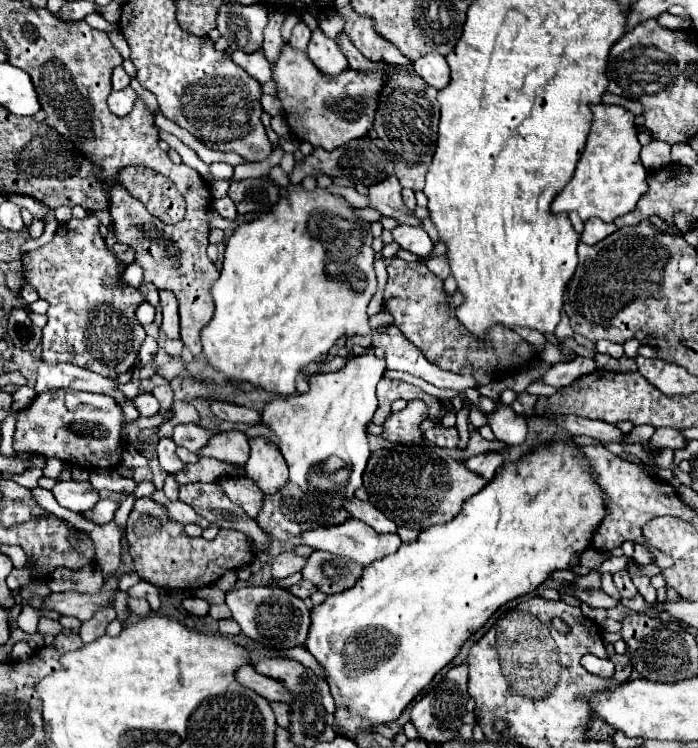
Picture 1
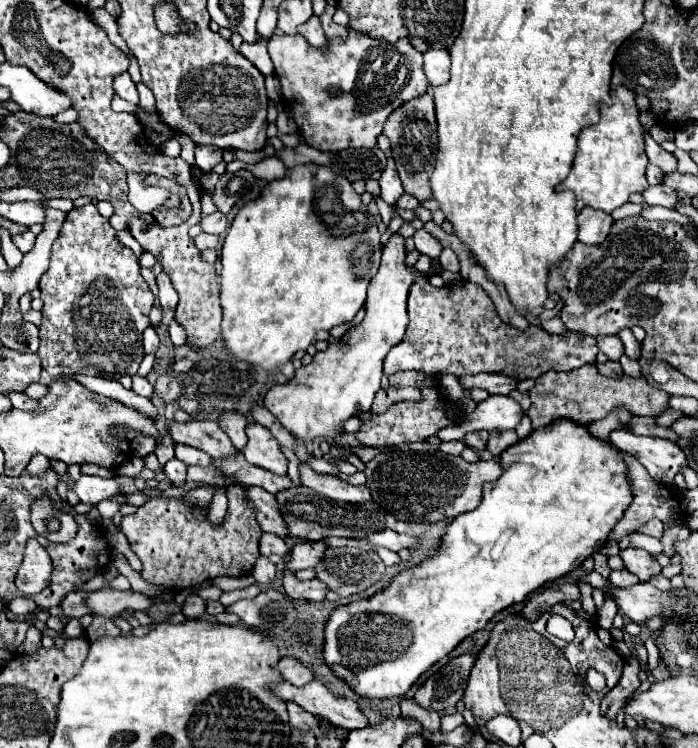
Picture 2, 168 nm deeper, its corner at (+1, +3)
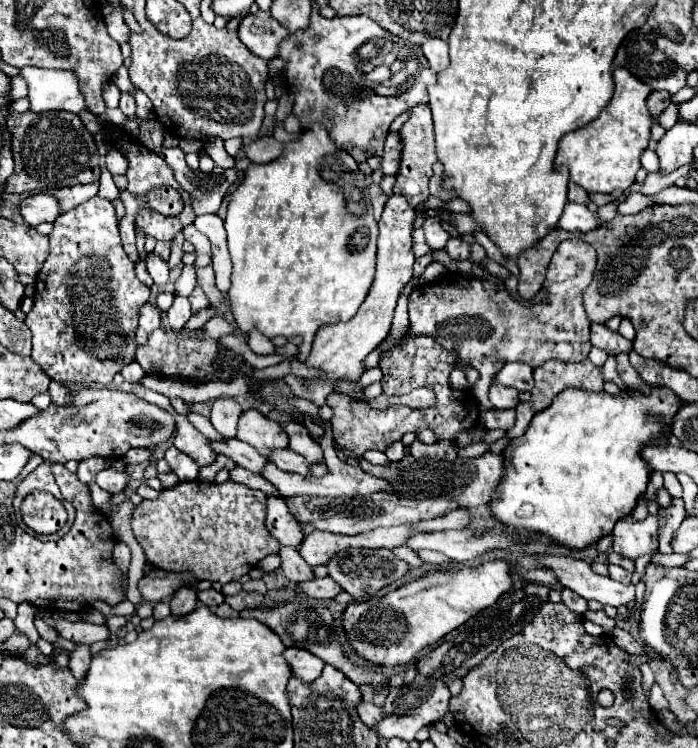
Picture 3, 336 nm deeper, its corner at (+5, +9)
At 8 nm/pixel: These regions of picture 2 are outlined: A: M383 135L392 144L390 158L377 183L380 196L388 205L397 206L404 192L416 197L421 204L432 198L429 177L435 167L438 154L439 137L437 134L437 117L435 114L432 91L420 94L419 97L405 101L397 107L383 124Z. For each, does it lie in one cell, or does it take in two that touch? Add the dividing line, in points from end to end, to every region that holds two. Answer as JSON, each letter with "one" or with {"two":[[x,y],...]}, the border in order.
{"A":{"two":[[390,158],[395,164],[396,172],[404,191]]}}

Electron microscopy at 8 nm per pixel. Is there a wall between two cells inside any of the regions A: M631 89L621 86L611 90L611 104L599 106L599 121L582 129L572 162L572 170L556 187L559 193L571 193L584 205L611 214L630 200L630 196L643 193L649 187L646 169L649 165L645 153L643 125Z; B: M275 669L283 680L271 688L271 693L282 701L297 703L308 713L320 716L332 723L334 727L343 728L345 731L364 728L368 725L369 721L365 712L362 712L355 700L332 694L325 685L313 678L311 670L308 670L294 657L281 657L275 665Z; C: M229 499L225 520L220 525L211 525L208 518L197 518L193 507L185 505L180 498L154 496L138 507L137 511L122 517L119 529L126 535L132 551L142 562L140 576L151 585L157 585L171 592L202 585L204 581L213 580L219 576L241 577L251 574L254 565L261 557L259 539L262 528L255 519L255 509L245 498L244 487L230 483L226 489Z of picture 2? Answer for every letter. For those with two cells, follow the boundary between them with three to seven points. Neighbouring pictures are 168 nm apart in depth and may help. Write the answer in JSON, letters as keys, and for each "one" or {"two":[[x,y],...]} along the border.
{"A":"one","B":{"two":[[283,680],[288,680],[294,685],[302,685],[313,680]]},"C":"one"}

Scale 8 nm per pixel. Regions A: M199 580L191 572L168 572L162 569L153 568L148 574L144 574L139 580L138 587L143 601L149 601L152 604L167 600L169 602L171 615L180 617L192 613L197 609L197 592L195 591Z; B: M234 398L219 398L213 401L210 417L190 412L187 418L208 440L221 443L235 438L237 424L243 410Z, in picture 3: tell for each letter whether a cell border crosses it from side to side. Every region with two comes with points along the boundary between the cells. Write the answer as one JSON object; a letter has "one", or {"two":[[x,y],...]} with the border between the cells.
{"A":{"two":[[194,589],[183,586],[176,590],[168,600]]},"B":{"two":[[209,418],[214,428],[225,439]]}}

